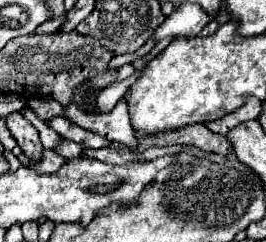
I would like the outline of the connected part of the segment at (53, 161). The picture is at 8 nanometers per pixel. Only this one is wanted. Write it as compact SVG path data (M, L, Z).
M46 149L44 151L44 157L42 157L42 161L40 161L40 165L38 167L34 167L32 163L28 165L28 167L32 167L32 171L46 171L46 173L54 173L54 171L58 171L60 169L60 165L62 163L66 163L66 159L62 159L62 155L58 155L58 153L52 153L50 149Z

